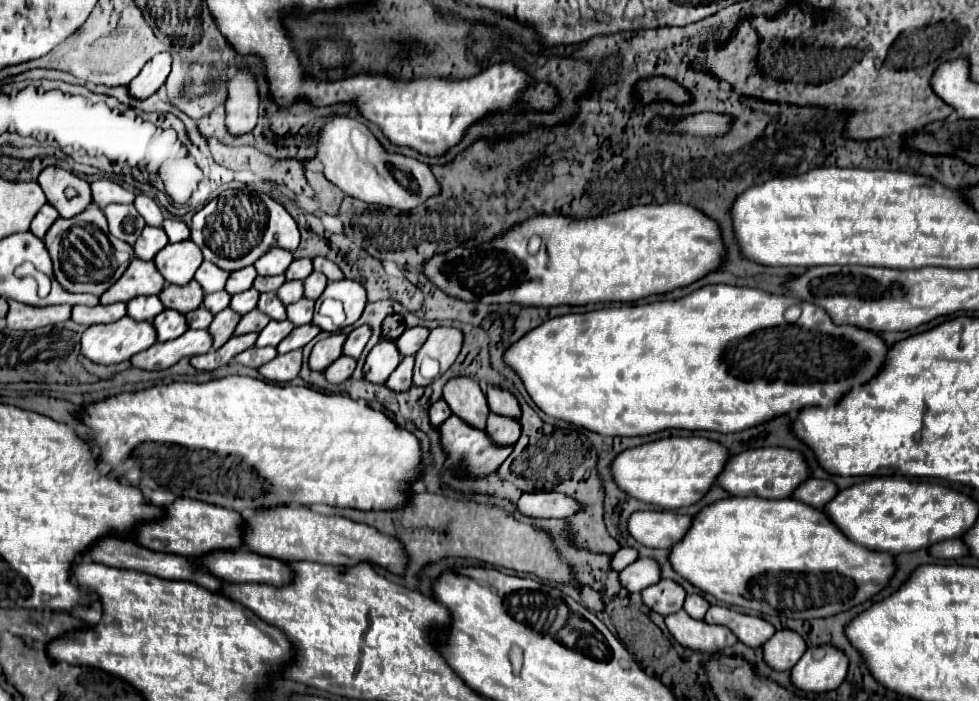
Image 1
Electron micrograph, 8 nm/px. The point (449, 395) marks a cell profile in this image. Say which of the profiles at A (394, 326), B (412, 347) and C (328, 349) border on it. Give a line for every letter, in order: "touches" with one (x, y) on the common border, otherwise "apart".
A: apart
B: apart
C: apart

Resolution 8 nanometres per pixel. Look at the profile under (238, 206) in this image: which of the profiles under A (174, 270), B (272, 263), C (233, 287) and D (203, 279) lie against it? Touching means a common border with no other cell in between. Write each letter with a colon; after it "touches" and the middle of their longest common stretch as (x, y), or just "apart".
A: touches (198, 248)
B: touches (270, 250)
C: touches (241, 268)
D: touches (216, 265)

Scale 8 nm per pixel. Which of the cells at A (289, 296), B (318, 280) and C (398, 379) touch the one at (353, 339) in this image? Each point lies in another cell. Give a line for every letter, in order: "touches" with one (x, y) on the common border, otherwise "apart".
A: apart
B: apart
C: apart

